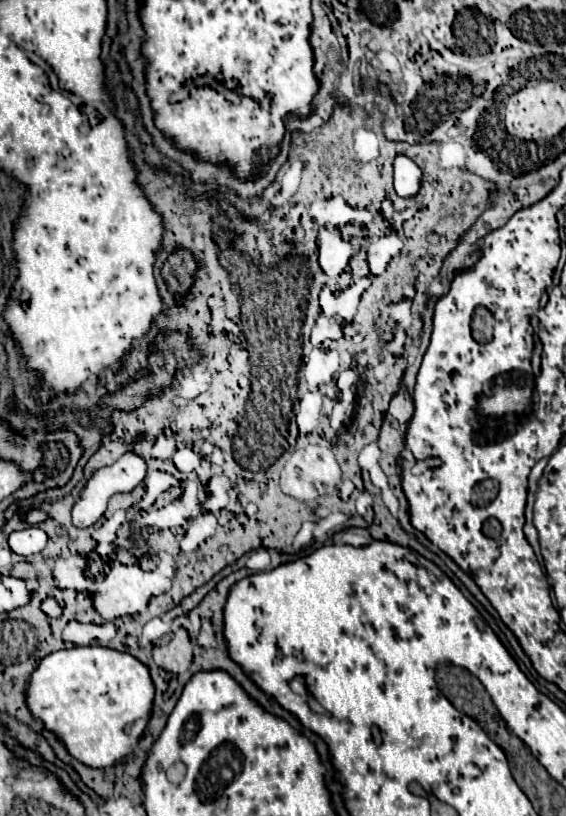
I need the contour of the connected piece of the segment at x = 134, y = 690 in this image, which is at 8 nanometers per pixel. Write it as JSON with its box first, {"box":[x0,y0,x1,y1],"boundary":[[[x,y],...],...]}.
{"box":[27,647,155,769],"boundary":[[[71,647],[47,655],[27,687],[27,705],[81,763],[109,769],[129,757],[145,735],[155,683],[137,657],[107,647]]]}

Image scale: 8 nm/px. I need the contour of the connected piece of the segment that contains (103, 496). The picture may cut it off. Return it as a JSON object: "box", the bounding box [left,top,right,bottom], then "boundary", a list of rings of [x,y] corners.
{"box":[71,469,145,527],"boundary":[[[99,469],[91,475],[83,491],[79,493],[71,513],[73,513],[73,525],[77,527],[89,527],[99,521],[99,517],[107,509],[107,501],[113,493],[125,493],[131,491],[135,485],[143,481],[145,475],[111,475],[109,469]]]}

